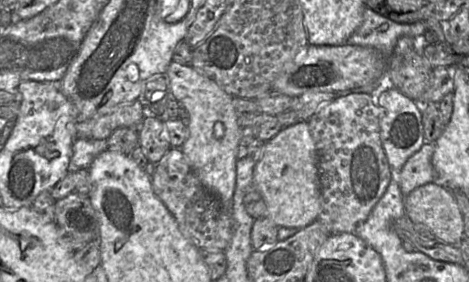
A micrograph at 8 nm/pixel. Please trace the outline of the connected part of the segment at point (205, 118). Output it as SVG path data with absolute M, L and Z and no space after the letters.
M172 61L165 76L168 80L169 93L189 113L188 137L182 145L181 151L204 187L215 195L226 208L231 209L232 214L233 195L236 185L236 163L238 160L237 151L243 128L237 120L232 103L233 96L225 92L215 81L203 75L191 65L182 65Z

